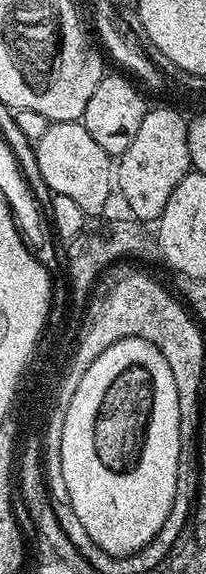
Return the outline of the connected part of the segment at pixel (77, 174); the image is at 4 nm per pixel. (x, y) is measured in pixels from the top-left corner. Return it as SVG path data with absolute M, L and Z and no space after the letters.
M62 120L49 123L46 134L35 141L38 168L42 178L52 194L65 196L82 206L85 217L96 216L114 196L114 160L94 138L83 123L74 120Z

